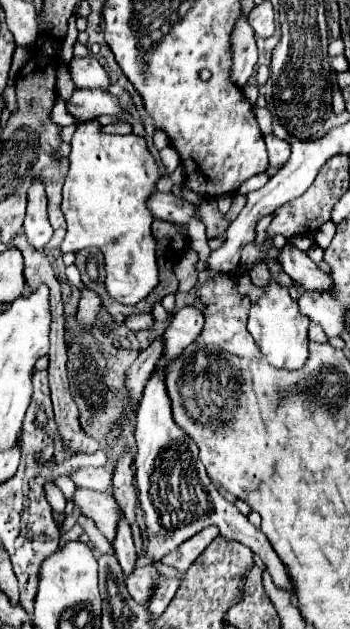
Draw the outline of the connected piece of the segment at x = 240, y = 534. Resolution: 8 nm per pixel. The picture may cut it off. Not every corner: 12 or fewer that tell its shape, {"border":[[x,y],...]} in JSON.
{"border":[[162,377],[136,413],[136,487],[156,565],[208,525],[258,553],[294,595],[266,535],[210,481]]}

